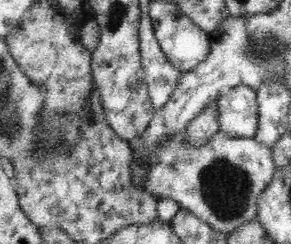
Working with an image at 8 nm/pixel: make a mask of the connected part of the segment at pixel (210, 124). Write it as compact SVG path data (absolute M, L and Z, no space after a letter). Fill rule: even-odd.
M217 96L207 103L207 106L201 110L201 114L187 126L185 137L188 142L194 146L207 144L207 140L220 130L219 116L220 96Z

